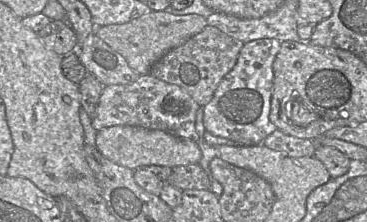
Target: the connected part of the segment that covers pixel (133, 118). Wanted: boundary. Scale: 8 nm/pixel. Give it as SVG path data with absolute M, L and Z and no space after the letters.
M150 73L139 75L131 84L104 86L92 125L98 131L115 125L132 125L170 132L198 141L196 113L201 106L181 87L165 82Z

